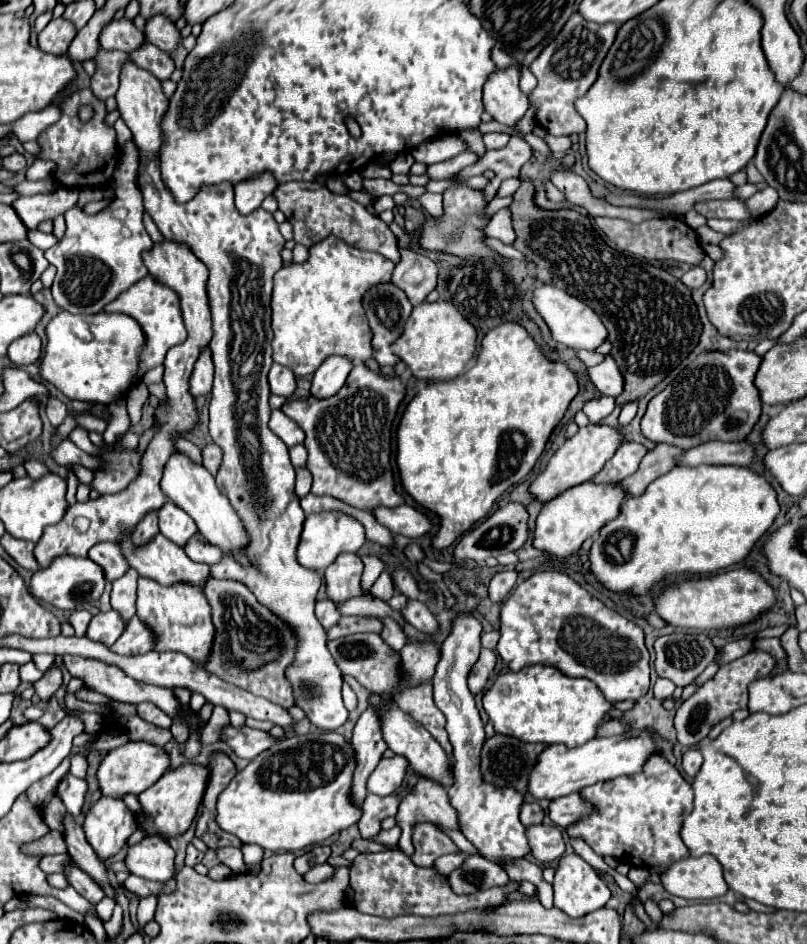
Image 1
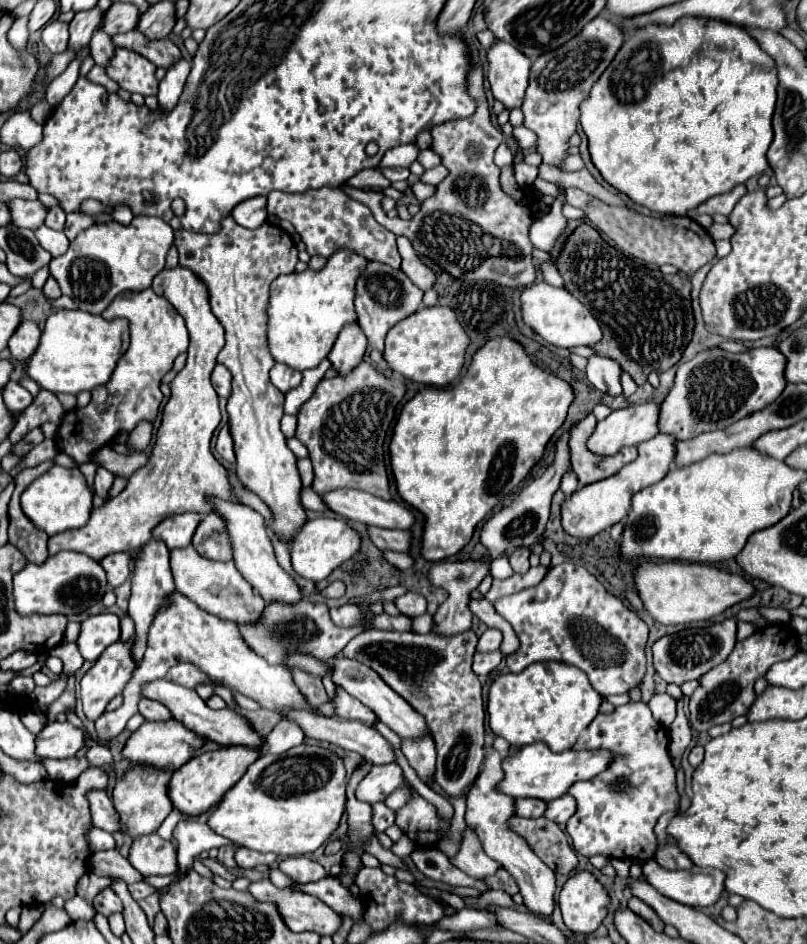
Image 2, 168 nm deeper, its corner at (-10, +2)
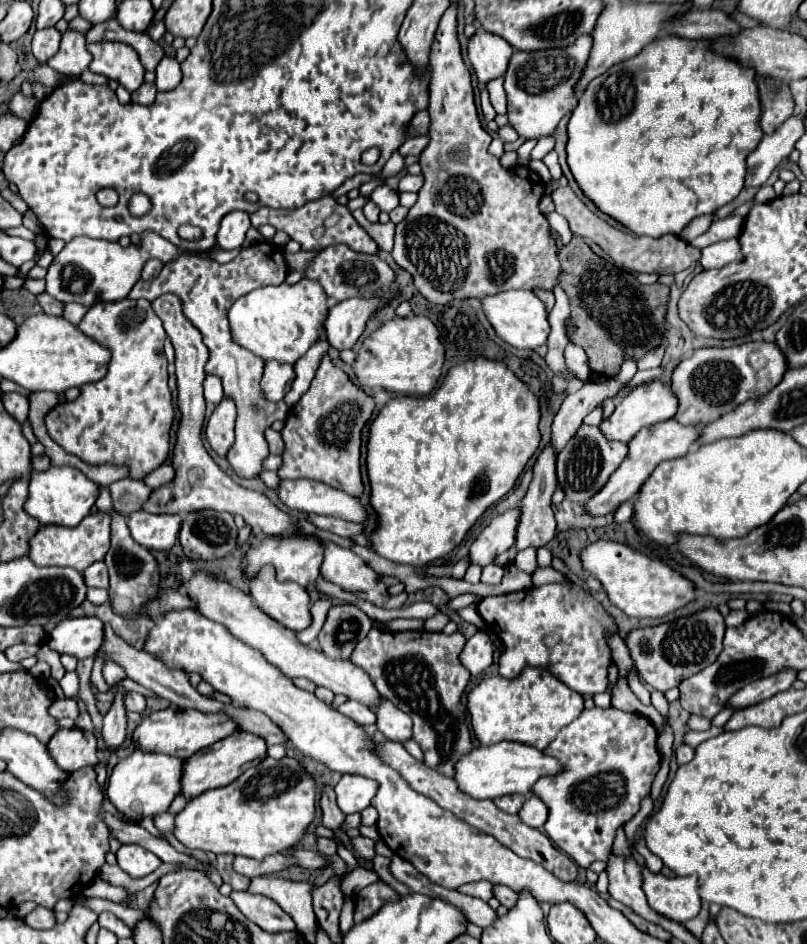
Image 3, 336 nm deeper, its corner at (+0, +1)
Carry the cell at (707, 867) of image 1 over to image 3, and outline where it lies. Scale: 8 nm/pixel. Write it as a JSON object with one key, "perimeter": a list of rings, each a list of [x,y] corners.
{"perimeter":[[[629,843],[629,848],[644,873],[644,893],[648,905],[658,915],[676,923],[686,923],[688,919],[696,917],[700,911],[698,879],[694,879],[694,875],[674,877],[674,879],[664,875],[654,875],[646,869],[642,857],[635,851],[633,844]]]}

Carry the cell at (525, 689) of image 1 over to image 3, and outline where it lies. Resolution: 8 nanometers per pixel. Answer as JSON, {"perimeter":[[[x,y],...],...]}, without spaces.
{"perimeter":[[[526,667],[522,675],[514,681],[502,679],[500,675],[482,679],[470,693],[466,703],[474,737],[480,745],[494,745],[498,741],[510,739],[536,749],[544,749],[554,735],[570,725],[584,709],[582,695],[570,691],[564,683],[558,683],[548,671],[538,671]]]}

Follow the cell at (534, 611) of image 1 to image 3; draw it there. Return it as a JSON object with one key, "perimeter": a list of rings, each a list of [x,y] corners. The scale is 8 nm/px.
{"perimeter":[[[542,585],[538,589],[484,597],[478,611],[504,645],[504,653],[500,655],[500,675],[504,679],[516,679],[524,667],[540,667],[580,695],[606,691],[612,655],[604,639],[604,629],[616,631],[616,625],[582,587]]]}

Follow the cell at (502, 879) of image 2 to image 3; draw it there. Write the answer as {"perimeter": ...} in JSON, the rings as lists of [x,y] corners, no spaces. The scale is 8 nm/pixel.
{"perimeter":[[[494,887],[494,895],[506,909],[512,909],[518,901],[518,895],[514,895],[514,891],[510,891],[508,887]]]}

